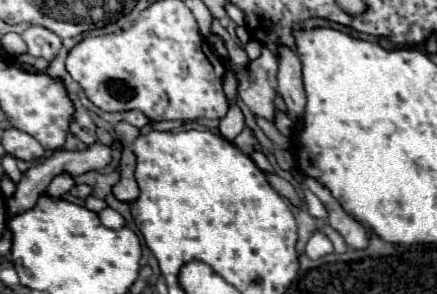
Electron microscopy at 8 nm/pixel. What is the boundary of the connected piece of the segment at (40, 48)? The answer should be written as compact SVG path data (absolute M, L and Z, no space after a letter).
M28 26L26 32L22 34L22 38L28 46L28 54L32 54L36 58L52 60L62 50L62 40L54 32L46 30L42 26Z

